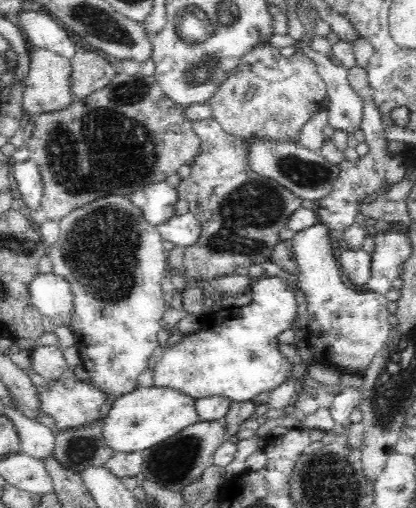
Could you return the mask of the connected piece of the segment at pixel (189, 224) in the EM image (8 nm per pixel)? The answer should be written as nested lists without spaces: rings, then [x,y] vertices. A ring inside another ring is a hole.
[[[192,213],[174,214],[166,223],[160,223],[155,228],[164,241],[170,241],[178,247],[191,246],[201,232],[198,218]]]

